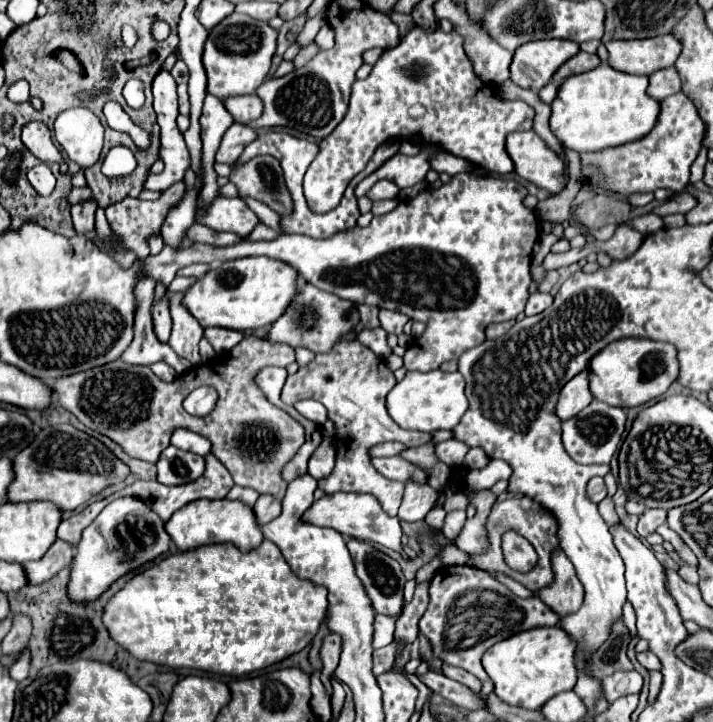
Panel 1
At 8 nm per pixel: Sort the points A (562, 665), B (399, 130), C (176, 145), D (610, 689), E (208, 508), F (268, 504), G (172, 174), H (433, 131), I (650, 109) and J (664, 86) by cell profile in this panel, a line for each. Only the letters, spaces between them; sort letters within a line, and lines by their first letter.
A
B H
C G
D
E
F
I
J

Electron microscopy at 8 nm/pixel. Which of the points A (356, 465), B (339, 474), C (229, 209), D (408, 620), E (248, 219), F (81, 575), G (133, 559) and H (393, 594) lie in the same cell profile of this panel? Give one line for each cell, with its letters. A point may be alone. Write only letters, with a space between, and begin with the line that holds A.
A B
C E
D
F G
H

